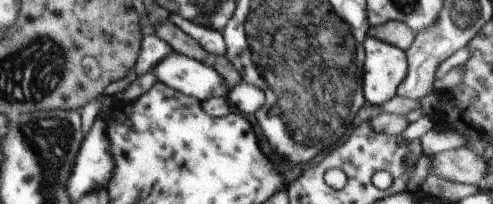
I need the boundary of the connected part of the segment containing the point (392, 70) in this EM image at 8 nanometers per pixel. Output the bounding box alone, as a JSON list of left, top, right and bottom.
[362,35,405,104]

